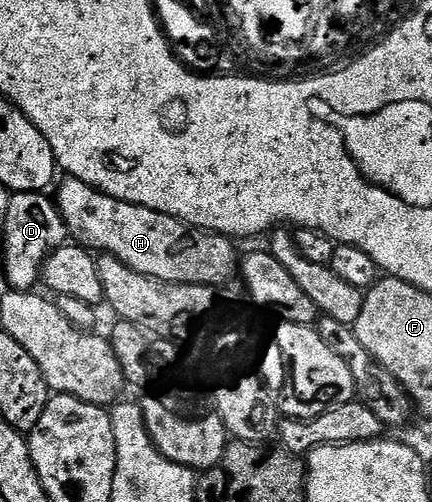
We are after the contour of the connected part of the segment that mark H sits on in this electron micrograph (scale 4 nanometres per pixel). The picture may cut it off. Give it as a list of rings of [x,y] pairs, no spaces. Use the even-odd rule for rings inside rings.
[[[68,176],[60,179],[56,187],[55,201],[63,216],[65,226],[69,229],[69,238],[90,251],[101,254],[113,254],[127,268],[139,272],[148,278],[160,282],[175,282],[179,286],[212,286],[224,287],[229,277],[236,275],[239,270],[239,253],[234,239],[224,234],[211,234],[207,230],[195,230],[180,222],[177,218],[167,216],[163,212],[155,212],[151,208],[143,208],[139,204],[121,202],[97,190],[91,184],[83,184],[83,180]]]

